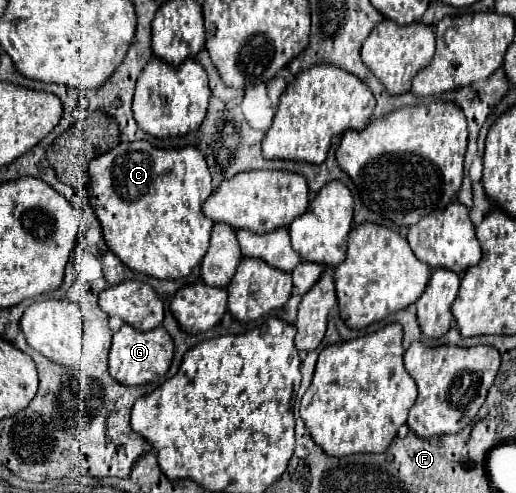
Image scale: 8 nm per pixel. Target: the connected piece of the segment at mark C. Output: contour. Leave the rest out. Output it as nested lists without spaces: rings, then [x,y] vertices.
[[[146,139],[122,141],[110,153],[96,157],[90,163],[90,203],[102,225],[102,235],[110,251],[122,259],[132,271],[146,273],[156,279],[180,279],[196,267],[210,241],[214,221],[202,213],[202,203],[212,193],[208,165],[196,147],[180,149],[158,149]]]

